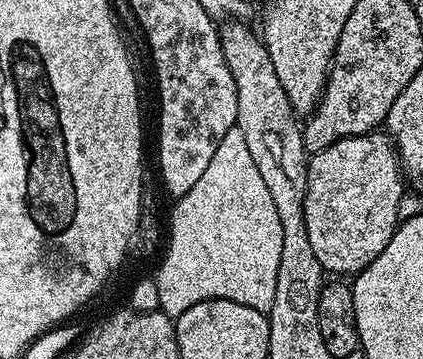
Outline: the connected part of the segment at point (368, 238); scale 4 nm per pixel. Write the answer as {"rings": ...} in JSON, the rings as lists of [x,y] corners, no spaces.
{"rings":[[[371,132],[345,138],[318,154],[310,154],[306,167],[308,188],[304,196],[304,224],[308,228],[312,252],[316,252],[316,260],[320,260],[323,271],[330,273],[331,270],[334,276],[357,275],[388,248],[388,240],[392,240],[400,225],[397,209],[404,193],[404,175],[391,135]]]}

